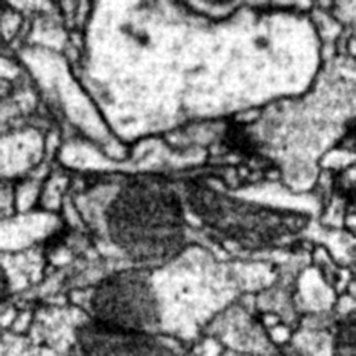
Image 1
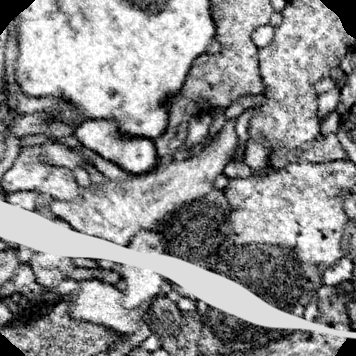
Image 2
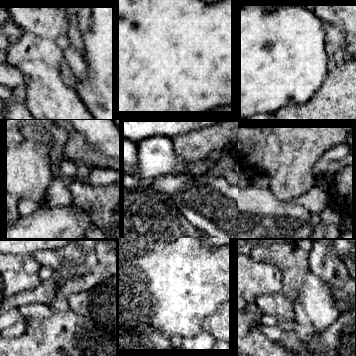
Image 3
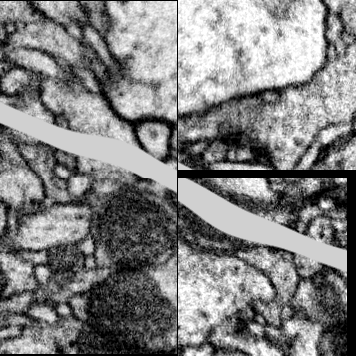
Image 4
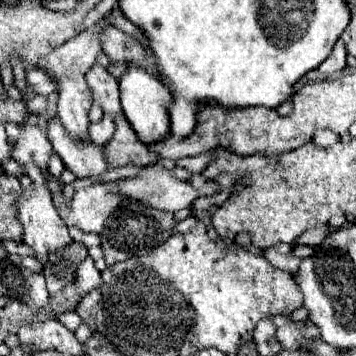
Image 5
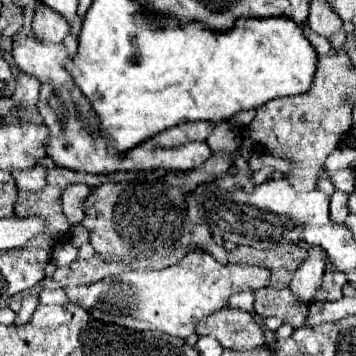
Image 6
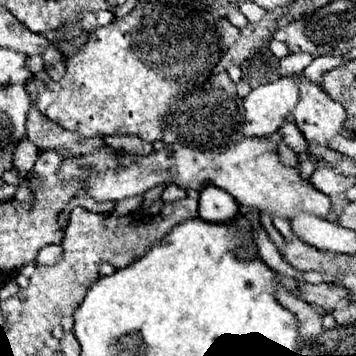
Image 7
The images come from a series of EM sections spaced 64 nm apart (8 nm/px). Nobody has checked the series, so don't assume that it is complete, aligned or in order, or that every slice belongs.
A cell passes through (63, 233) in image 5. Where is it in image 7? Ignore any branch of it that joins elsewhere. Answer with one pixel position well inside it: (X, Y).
(319, 117)

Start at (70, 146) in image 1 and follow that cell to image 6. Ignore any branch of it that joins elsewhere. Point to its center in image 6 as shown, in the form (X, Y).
(143, 74)

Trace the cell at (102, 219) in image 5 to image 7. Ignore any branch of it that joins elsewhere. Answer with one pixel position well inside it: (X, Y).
(266, 106)

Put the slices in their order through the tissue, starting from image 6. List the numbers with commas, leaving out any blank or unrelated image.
6, 1, 3, 4, 7, 2, 5

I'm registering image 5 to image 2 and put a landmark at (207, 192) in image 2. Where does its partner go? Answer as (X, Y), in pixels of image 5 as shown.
(168, 211)

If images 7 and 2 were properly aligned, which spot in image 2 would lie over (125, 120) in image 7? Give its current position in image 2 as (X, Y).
(264, 189)

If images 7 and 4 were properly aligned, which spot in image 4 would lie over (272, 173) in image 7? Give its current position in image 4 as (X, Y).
(81, 163)

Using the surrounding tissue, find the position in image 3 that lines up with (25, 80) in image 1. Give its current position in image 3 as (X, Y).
(18, 88)

